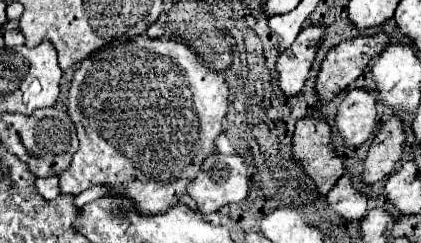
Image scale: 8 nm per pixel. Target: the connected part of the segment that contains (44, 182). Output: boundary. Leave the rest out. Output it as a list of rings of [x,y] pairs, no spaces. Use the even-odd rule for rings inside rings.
[[[43,177],[43,179],[35,179],[35,189],[39,195],[43,195],[47,201],[55,199],[59,195],[59,185],[57,185],[57,177]]]

